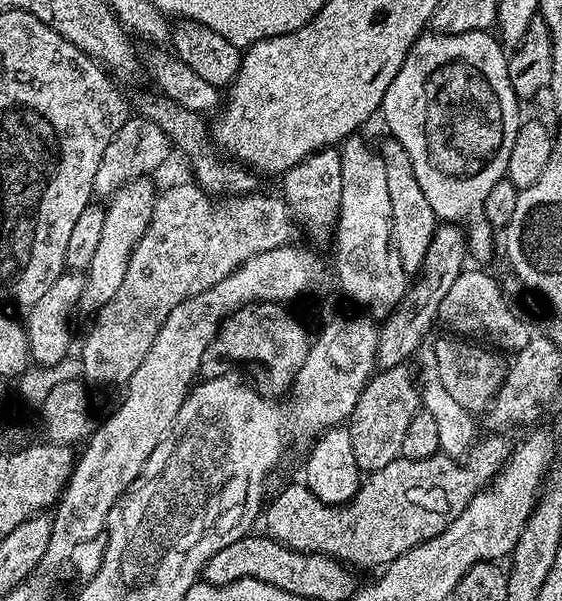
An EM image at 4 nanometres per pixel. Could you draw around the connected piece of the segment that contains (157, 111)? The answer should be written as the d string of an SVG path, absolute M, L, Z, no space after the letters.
M160 92L152 93L138 96L137 106L135 102L136 113L142 118L159 124L159 128L163 128L163 132L168 136L170 143L176 149L178 146L185 153L185 158L189 161L190 168L193 169L195 176L193 178L198 186L213 196L252 194L258 189L256 182L258 179L255 177L254 171L244 165L234 164L232 161L214 153L211 149L210 139L207 137L206 123L205 126L201 123L202 115L198 111L177 106Z

